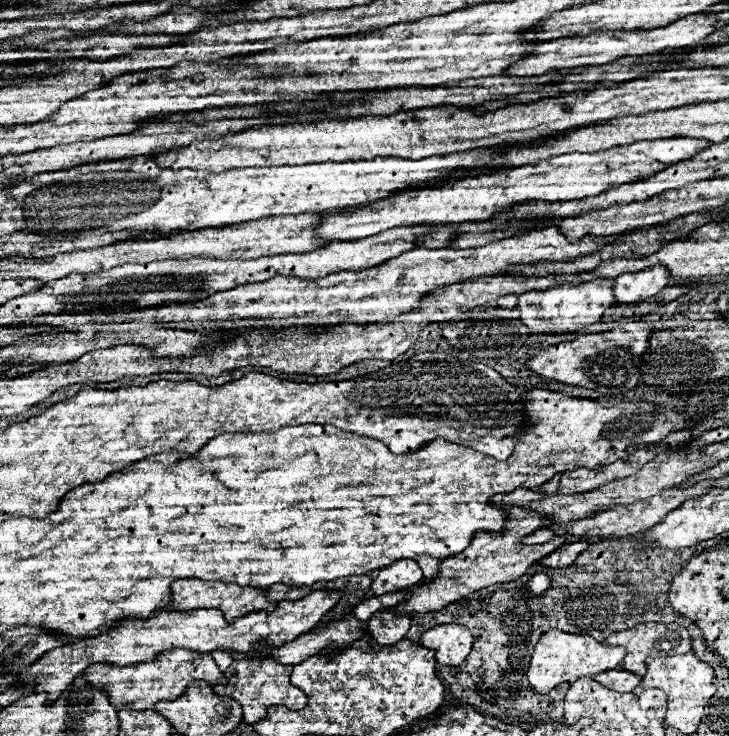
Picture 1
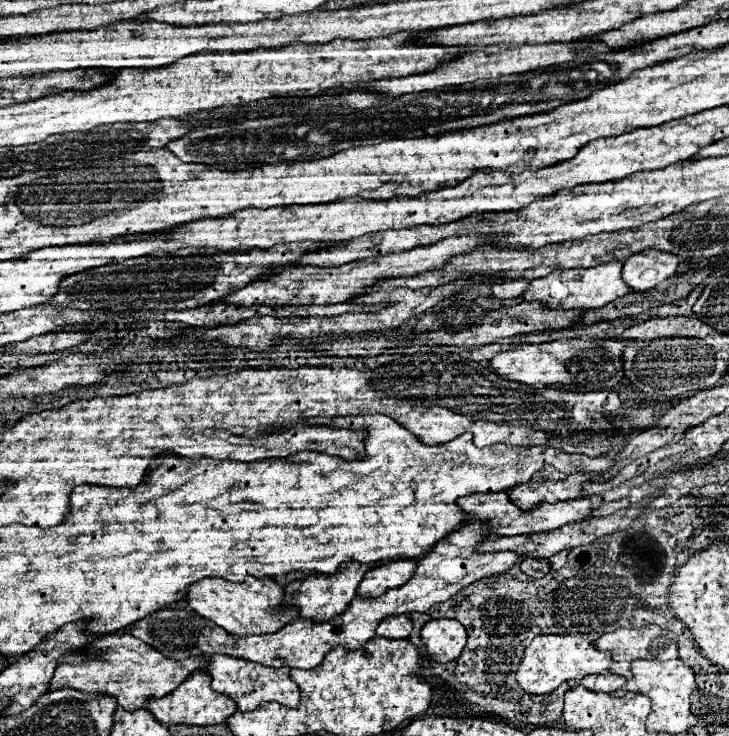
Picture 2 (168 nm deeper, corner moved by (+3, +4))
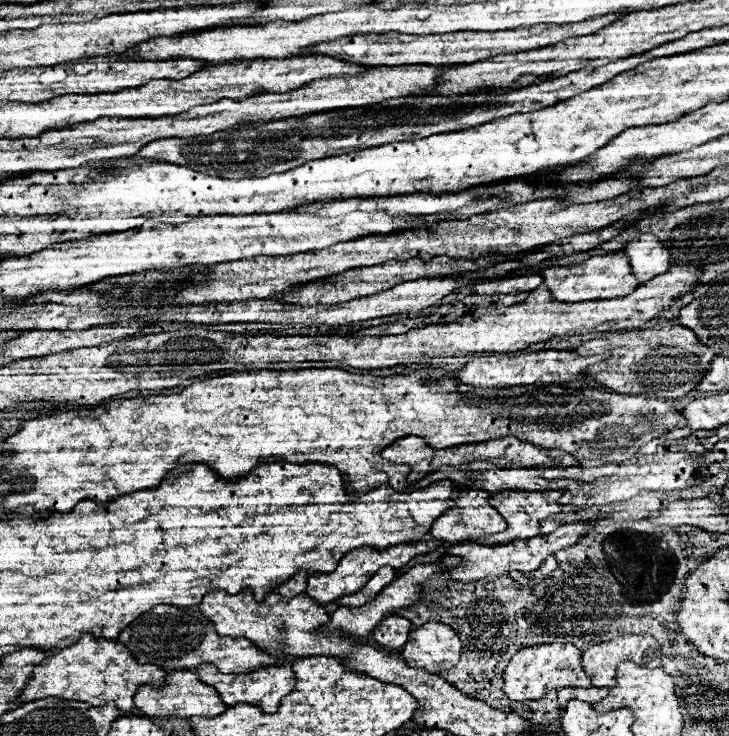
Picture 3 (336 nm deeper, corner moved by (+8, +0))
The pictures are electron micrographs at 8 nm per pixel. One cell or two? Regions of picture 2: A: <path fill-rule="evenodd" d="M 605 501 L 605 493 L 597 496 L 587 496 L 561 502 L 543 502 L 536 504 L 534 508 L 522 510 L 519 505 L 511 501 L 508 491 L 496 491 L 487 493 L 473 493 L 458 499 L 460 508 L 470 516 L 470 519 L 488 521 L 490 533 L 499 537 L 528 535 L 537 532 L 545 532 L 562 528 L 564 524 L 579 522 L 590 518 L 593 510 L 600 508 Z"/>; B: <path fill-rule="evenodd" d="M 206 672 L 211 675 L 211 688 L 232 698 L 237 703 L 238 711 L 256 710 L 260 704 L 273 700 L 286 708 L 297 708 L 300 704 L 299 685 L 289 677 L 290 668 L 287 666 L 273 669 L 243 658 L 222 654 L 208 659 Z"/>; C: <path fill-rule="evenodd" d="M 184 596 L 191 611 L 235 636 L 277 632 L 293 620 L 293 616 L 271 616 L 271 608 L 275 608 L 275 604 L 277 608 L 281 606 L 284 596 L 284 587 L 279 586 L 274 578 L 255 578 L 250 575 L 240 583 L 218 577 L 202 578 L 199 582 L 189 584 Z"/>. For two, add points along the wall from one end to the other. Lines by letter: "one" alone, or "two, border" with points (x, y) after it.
A: one
B: one
C: one

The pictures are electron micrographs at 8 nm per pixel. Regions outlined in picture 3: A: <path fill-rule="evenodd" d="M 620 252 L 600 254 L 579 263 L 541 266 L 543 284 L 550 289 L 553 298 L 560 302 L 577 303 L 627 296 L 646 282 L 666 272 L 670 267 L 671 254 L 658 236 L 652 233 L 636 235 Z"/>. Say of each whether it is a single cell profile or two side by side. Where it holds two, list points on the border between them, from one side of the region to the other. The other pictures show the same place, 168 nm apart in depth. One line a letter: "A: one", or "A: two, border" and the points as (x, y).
A: two, border (624, 250), (631, 269), (640, 282)

